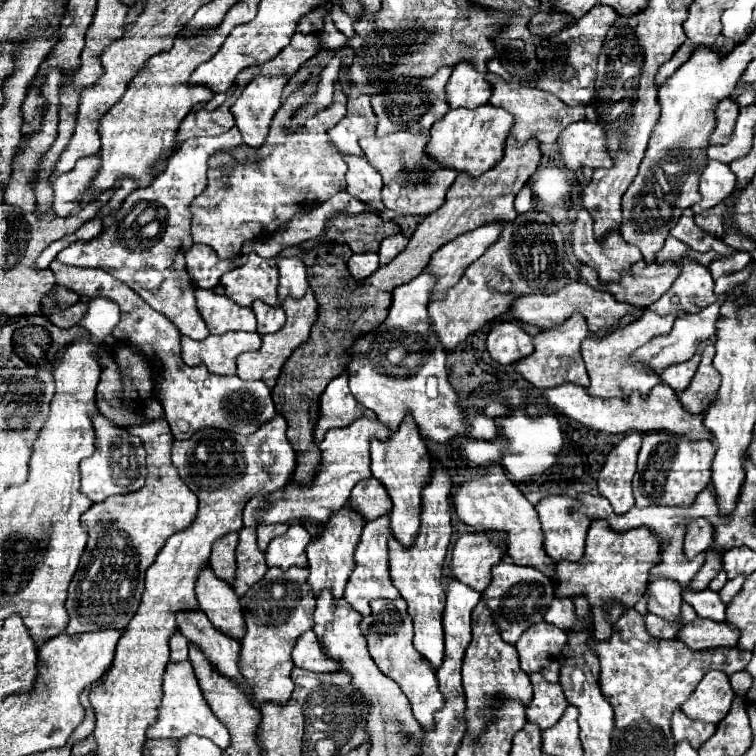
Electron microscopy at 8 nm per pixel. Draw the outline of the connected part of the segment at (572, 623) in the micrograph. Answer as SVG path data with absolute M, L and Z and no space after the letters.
M553 598L543 620L553 626L559 626L561 630L579 630L577 614L571 598Z

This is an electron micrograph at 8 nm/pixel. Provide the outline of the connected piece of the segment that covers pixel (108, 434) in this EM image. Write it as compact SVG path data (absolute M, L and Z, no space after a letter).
M101 412L91 416L97 446L95 454L85 458L81 462L81 492L89 496L93 502L101 502L113 494L129 494L139 490L145 484L147 476L147 462L145 462L145 450L137 436L127 434L125 428L119 428L117 424L109 422Z

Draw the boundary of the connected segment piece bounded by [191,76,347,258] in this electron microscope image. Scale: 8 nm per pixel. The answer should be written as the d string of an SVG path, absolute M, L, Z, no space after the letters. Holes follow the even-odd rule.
M309 76L305 84L281 104L261 150L242 145L233 150L221 151L209 159L207 190L199 194L195 202L191 202L191 234L195 242L211 246L219 258L233 258L239 254L243 242L269 238L297 212L301 212L303 206L309 208L313 204L325 202L347 188L347 164L343 162L339 150L333 146L331 138L327 138L327 130L335 126L345 114L347 96L341 92L341 86L335 88L331 106L319 110L303 126L299 126L299 130L289 130L293 114L311 102L317 82L319 76ZM231 157L239 160L227 171L229 186L223 186L221 177Z

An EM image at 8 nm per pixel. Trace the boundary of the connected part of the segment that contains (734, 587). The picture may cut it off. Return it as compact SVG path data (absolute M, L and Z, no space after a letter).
M737 576L737 578L733 578L733 580L729 580L725 586L723 586L723 590L719 592L719 596L721 596L721 600L725 602L725 604L729 604L731 602L731 598L735 596L735 594L739 594L739 590L741 590L741 586L743 586L743 582L745 582L745 578L743 576Z

